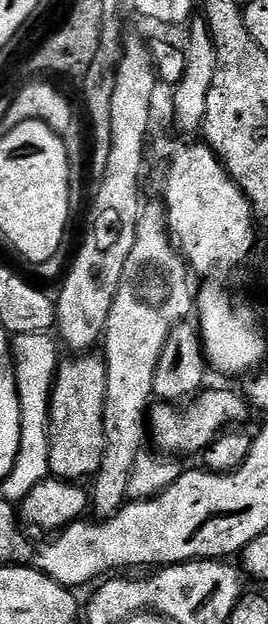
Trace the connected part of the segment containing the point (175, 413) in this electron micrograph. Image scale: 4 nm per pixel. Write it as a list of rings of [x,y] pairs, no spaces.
[[[206,387],[188,402],[178,406],[173,402],[157,402],[147,413],[147,432],[158,453],[174,458],[186,458],[204,453],[205,449],[230,426],[241,426],[249,416],[251,405],[240,391]]]

